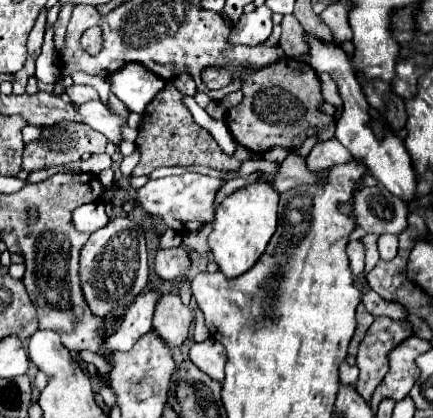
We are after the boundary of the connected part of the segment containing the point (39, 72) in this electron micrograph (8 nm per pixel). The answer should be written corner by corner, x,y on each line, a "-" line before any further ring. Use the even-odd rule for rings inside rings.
49,28
45,32
41,54
35,62
34,77
45,84
57,81
61,76
59,66
55,65
59,62
58,58
59,54
55,49
53,41
53,28

